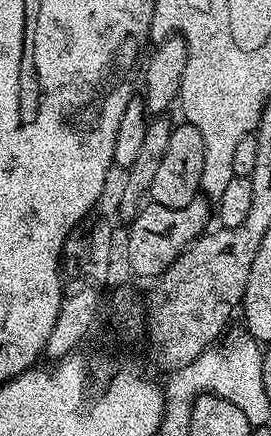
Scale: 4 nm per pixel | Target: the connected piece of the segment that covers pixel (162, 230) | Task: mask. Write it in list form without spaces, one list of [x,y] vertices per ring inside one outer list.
[[[197,197],[190,205],[182,205],[182,209],[166,209],[166,205],[149,202],[127,224],[127,248],[132,275],[141,275],[149,281],[163,275],[170,265],[174,265],[177,257],[191,247],[195,239],[209,230],[210,203],[207,198]]]

